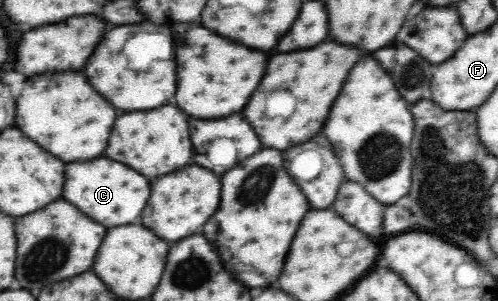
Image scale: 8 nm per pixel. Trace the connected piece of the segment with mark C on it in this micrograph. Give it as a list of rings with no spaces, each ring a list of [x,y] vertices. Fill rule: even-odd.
[[[94,159],[84,163],[66,165],[64,175],[64,191],[62,199],[78,207],[82,213],[92,217],[96,223],[104,227],[120,227],[120,225],[140,225],[140,213],[148,199],[150,183],[146,177],[138,175],[130,167],[122,163],[114,163],[110,159]]]

